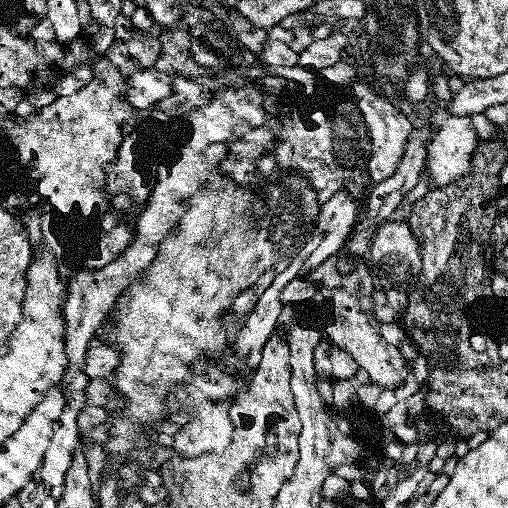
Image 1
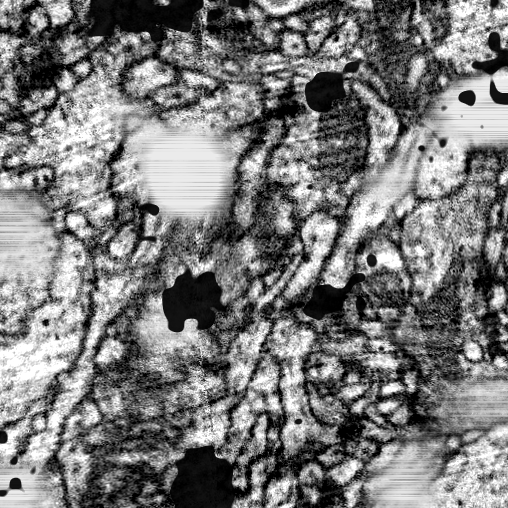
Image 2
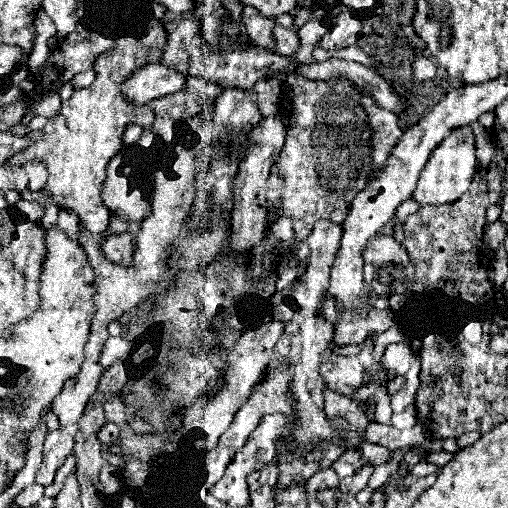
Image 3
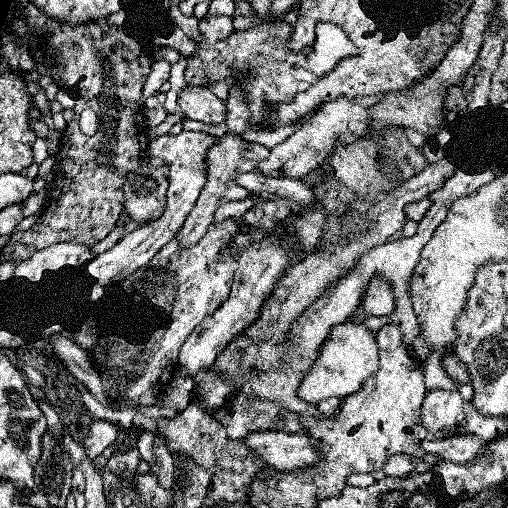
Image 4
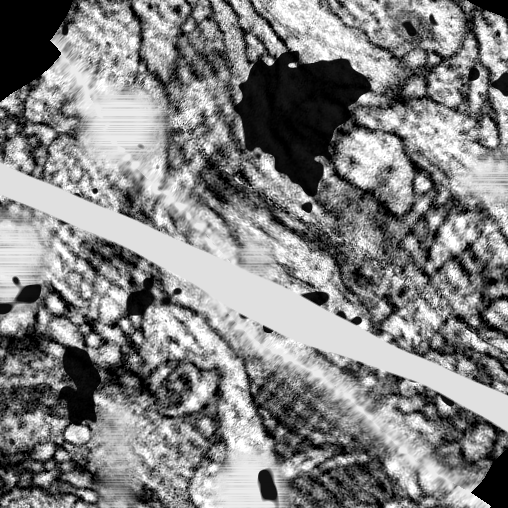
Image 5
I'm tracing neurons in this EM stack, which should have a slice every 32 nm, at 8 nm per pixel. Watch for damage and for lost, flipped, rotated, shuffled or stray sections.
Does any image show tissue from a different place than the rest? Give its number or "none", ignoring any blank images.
none

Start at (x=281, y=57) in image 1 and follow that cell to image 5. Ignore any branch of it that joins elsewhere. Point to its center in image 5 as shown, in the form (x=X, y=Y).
(x=414, y=403)

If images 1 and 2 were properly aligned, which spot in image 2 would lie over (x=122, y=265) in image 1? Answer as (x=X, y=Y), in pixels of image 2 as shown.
(x=136, y=257)

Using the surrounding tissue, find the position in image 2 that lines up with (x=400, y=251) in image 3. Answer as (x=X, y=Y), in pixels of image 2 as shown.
(x=394, y=259)

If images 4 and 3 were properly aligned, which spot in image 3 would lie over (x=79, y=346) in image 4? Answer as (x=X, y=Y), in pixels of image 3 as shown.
(x=386, y=112)

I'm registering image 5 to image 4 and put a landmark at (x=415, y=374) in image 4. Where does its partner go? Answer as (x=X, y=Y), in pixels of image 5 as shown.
(x=409, y=101)

